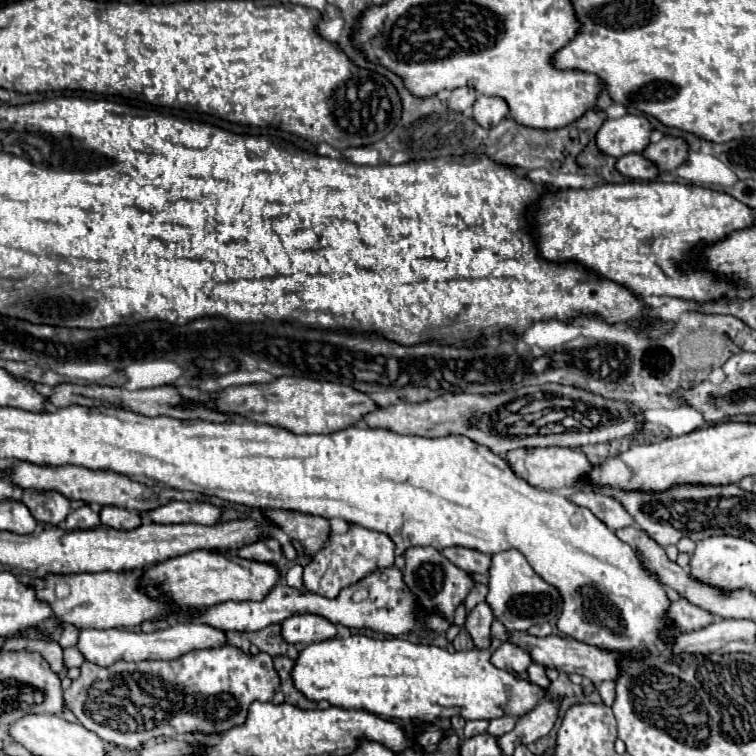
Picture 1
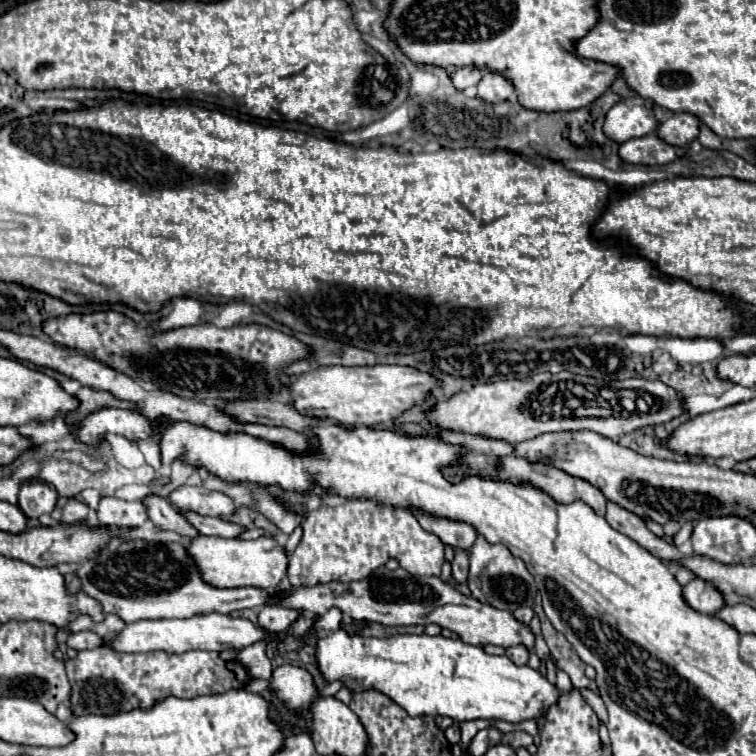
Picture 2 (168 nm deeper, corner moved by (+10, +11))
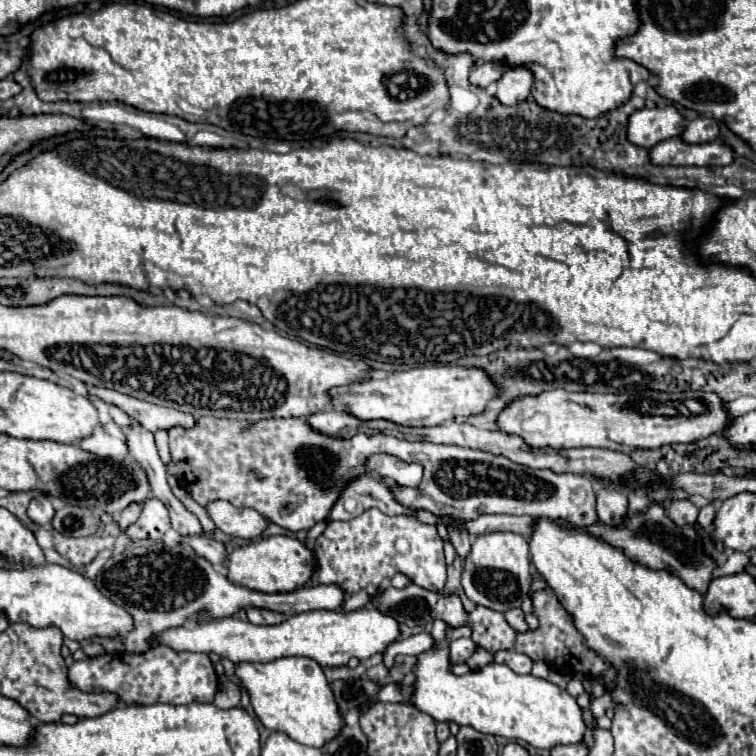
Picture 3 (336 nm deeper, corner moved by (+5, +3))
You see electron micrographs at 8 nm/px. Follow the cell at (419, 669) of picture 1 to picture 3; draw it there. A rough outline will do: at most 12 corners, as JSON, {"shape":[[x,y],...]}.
{"shape":[[443,621],[409,701],[435,721],[537,749],[583,741],[581,707],[489,663],[457,677]]}

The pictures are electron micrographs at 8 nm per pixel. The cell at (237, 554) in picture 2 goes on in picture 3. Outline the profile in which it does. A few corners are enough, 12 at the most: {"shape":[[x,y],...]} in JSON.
{"shape":[[285,535],[227,553],[227,579],[263,593],[303,587],[313,551]]}

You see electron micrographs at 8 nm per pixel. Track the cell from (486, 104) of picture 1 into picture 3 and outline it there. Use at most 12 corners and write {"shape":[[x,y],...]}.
{"shape":[[505,69],[495,99],[517,105],[533,85],[529,69]]}

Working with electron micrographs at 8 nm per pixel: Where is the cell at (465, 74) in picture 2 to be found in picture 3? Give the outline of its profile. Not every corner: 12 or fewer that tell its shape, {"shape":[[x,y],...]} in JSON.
{"shape":[[477,63],[469,83],[487,87],[497,81],[505,65]]}

